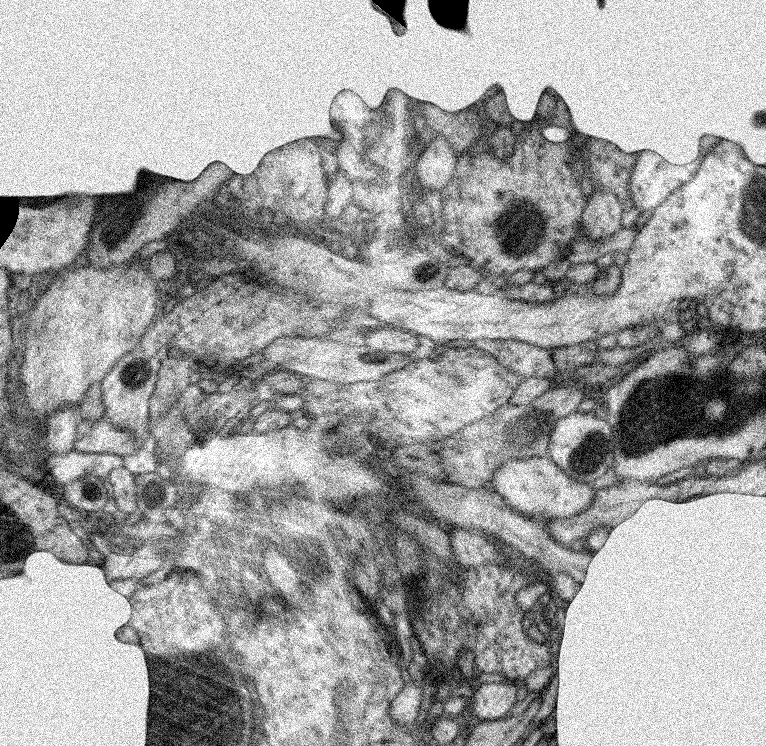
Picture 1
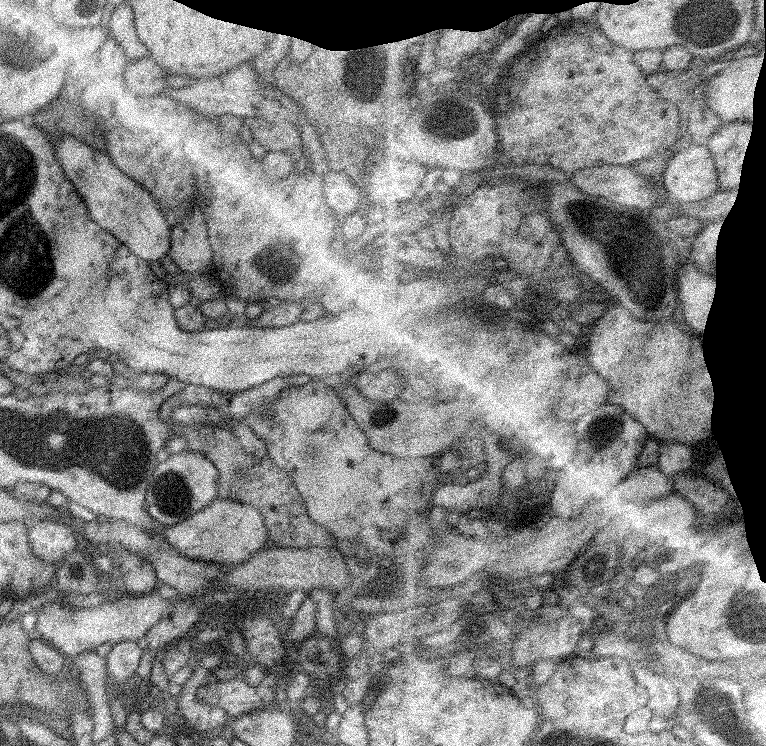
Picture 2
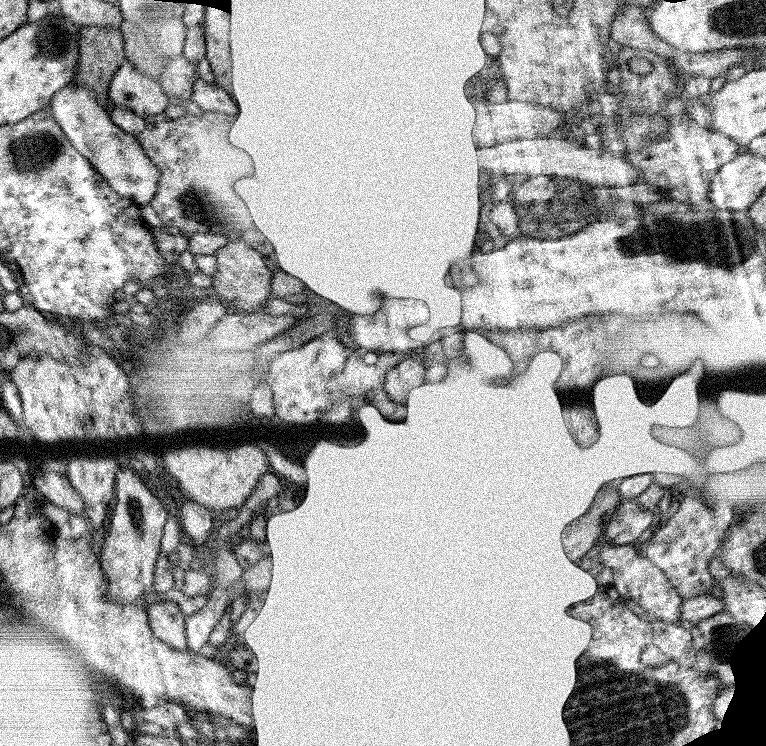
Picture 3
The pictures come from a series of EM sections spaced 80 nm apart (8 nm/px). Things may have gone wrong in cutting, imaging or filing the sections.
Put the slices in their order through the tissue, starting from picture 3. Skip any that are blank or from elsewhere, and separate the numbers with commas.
3, 1, 2

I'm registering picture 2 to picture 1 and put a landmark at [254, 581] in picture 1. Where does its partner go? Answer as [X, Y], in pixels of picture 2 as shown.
[494, 667]

